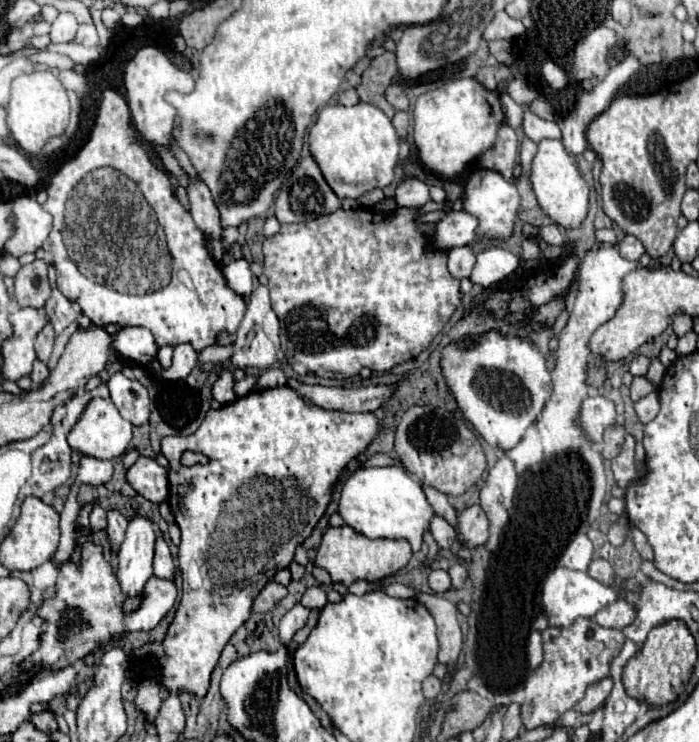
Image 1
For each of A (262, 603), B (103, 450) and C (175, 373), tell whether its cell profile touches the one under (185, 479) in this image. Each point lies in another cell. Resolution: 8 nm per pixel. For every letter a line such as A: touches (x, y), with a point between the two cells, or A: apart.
A: touches (258, 592)
B: apart
C: apart

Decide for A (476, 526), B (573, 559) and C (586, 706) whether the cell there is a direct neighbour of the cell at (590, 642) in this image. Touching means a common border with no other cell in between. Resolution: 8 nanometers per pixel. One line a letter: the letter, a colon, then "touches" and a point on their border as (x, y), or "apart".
A: apart
B: apart
C: touches (588, 687)

